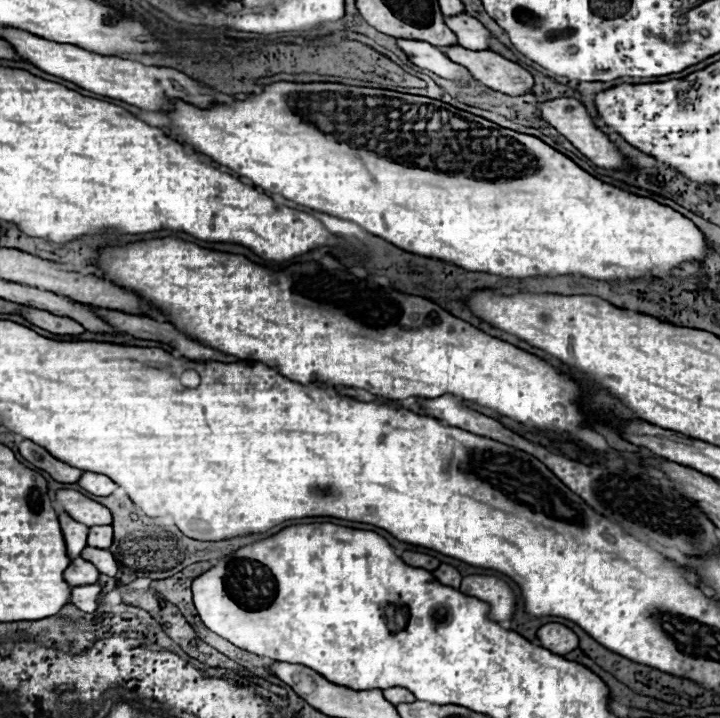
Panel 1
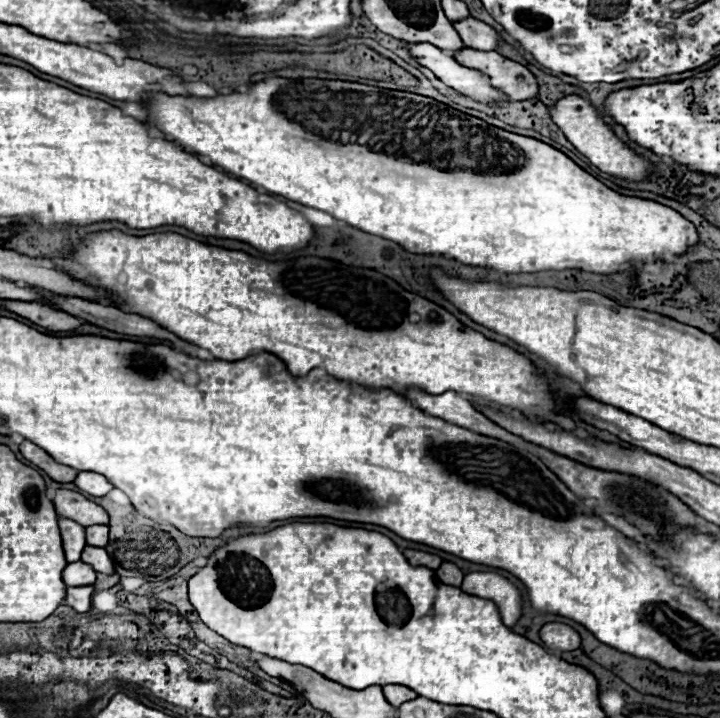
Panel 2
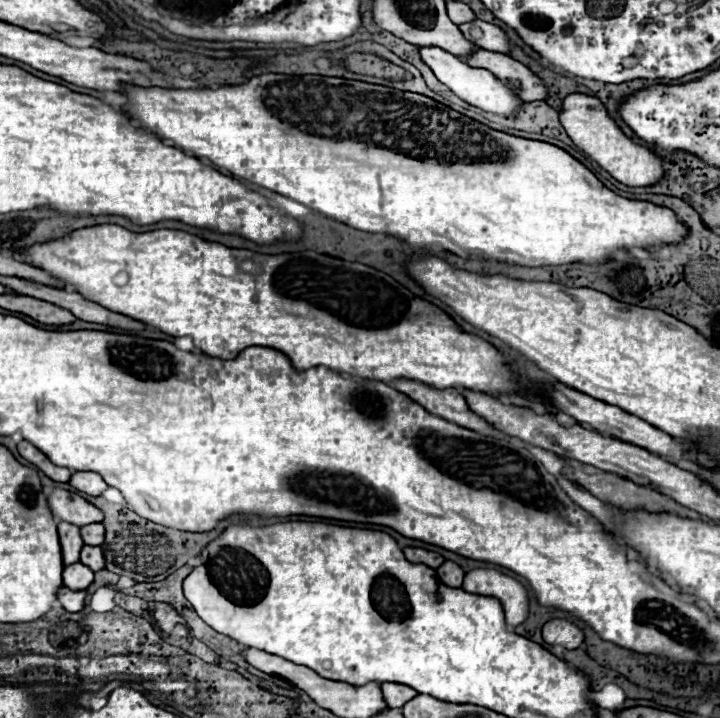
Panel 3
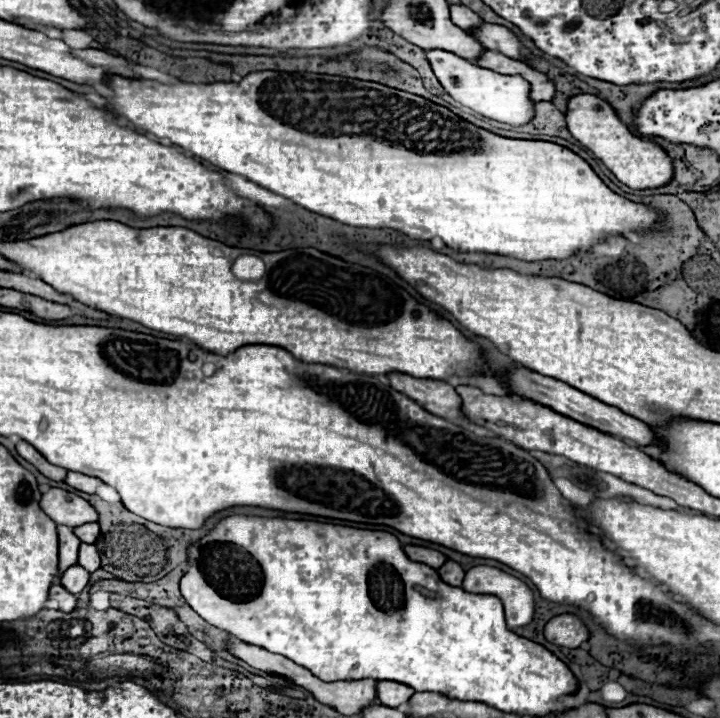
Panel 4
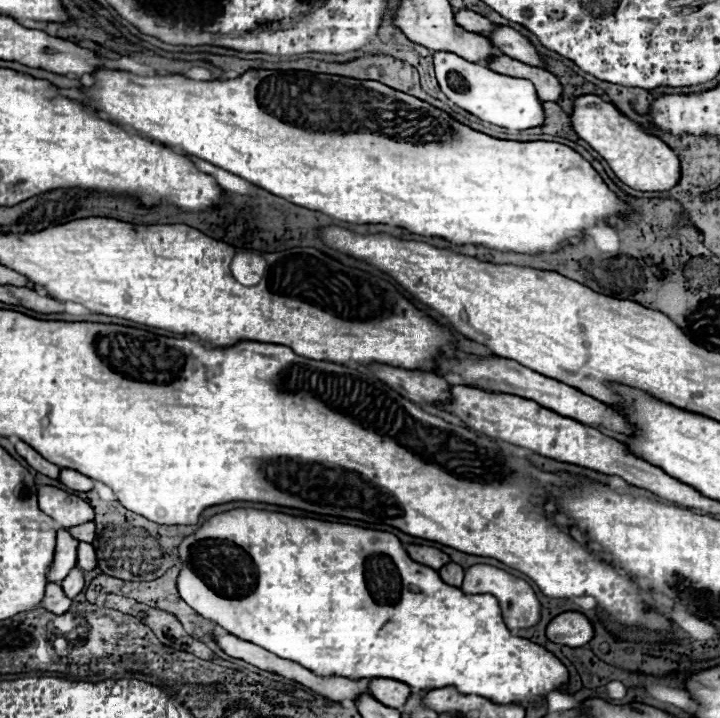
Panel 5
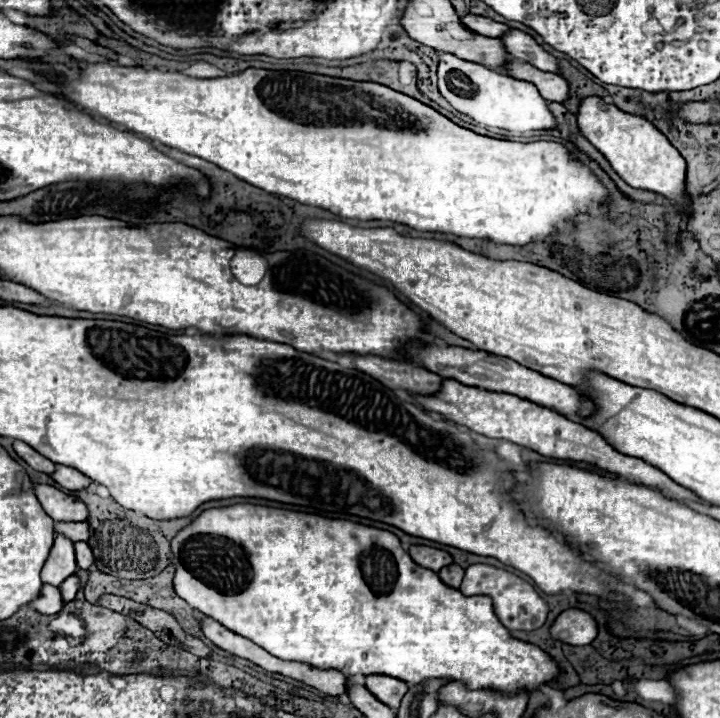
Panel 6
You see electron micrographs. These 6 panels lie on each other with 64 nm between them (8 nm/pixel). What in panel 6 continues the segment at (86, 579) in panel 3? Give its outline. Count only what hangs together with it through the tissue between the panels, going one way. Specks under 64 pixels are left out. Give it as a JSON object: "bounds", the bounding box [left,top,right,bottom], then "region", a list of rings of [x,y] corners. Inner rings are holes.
{"bounds":[60,574,80,602],"region":[[[72,574],[70,578],[66,578],[66,582],[62,582],[60,592],[62,592],[62,600],[64,602],[72,602],[76,598],[76,592],[80,590],[80,578],[76,574]]]}

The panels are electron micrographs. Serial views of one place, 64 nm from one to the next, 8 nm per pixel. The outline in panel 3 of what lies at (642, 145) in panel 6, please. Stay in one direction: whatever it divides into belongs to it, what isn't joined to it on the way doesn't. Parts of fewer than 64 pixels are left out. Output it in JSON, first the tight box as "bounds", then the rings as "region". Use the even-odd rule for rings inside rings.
{"bounds":[558,94,664,186],"region":[[[570,94],[564,98],[558,116],[560,116],[560,124],[564,126],[572,142],[582,152],[586,152],[594,162],[598,162],[618,182],[626,186],[650,186],[658,182],[658,178],[662,178],[664,174],[662,160],[648,148],[638,146],[628,136],[624,136],[598,98],[584,96],[584,94]]]}

